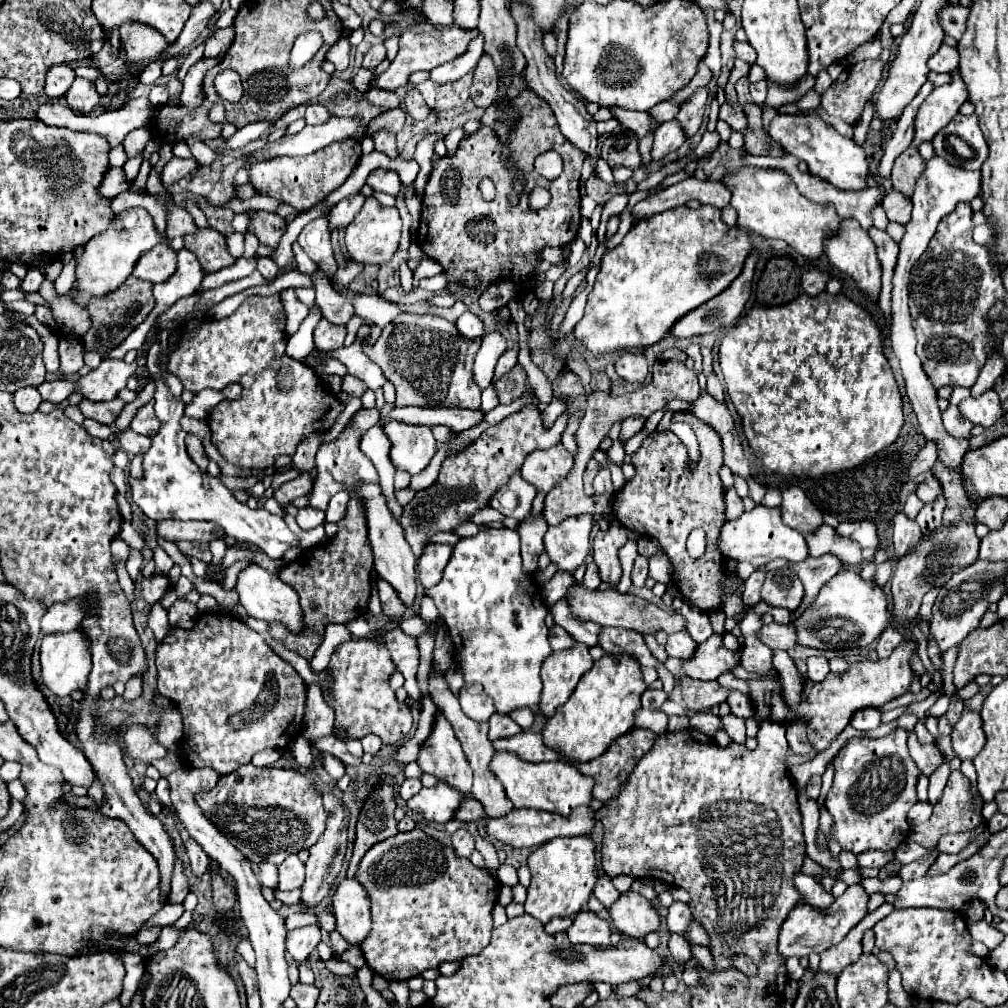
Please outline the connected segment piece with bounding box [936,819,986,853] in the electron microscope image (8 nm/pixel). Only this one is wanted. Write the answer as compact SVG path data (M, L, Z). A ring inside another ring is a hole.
M982 819L982 823L976 827L976 829L972 829L972 831L964 831L964 833L956 833L956 835L944 835L940 841L938 841L938 851L940 853L960 853L970 841L974 841L976 839L976 835L984 829L984 819Z

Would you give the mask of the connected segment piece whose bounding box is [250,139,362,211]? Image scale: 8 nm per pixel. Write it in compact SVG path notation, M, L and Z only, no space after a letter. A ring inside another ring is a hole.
M344 139L338 143L332 143L330 147L324 147L322 151L316 151L314 155L306 157L282 157L282 159L270 159L262 161L254 167L250 167L250 183L256 187L258 193L270 195L274 199L280 199L300 211L306 211L320 203L328 193L338 189L352 169L356 167L360 159L360 149L354 139Z

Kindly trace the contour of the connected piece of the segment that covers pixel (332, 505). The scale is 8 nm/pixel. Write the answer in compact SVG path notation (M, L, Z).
M341 491L333 496L328 503L328 509L326 509L326 521L332 521L336 523L338 519L344 517L344 511L346 511L346 503L350 500L350 495L347 491Z

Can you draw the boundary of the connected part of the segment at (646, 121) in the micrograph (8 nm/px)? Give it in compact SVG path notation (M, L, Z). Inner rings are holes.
M608 107L614 115L614 119L626 127L626 129L632 129L638 137L644 137L650 129L650 115L644 113L644 111L628 111L624 107Z

